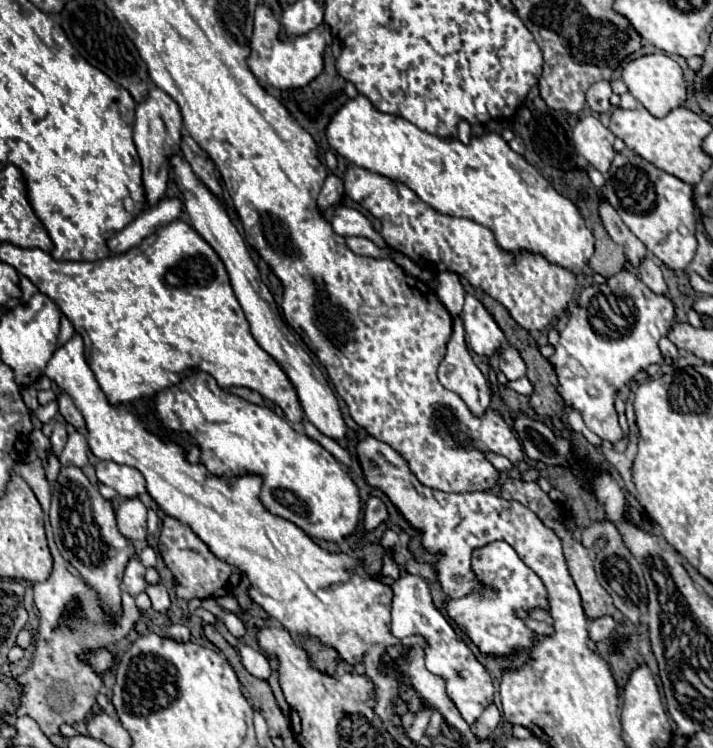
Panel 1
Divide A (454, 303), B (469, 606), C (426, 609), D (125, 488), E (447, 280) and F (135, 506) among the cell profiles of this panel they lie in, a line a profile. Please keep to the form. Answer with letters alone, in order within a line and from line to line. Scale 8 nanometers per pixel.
A E
B
C
D
F

